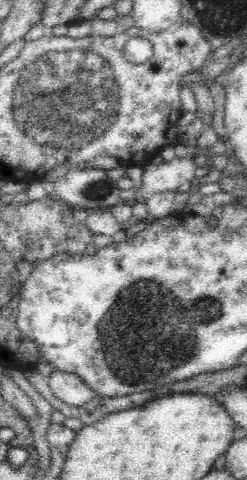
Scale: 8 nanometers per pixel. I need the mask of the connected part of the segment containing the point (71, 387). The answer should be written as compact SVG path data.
M53 371L47 379L54 396L60 398L76 410L86 404L96 394L78 375L74 373Z

